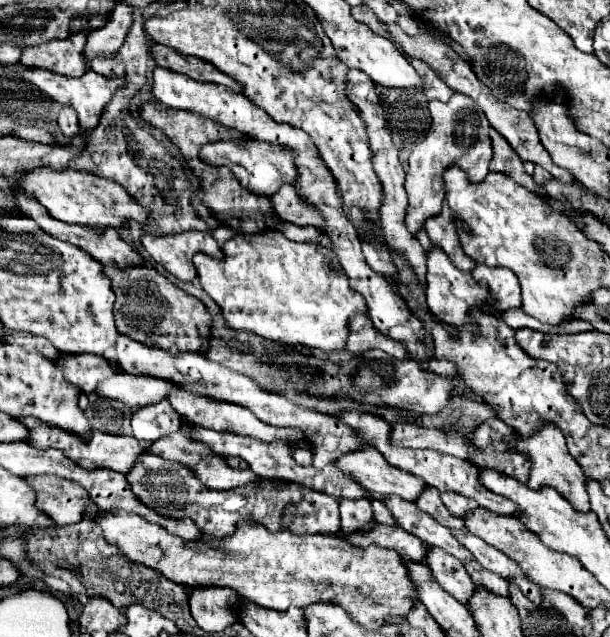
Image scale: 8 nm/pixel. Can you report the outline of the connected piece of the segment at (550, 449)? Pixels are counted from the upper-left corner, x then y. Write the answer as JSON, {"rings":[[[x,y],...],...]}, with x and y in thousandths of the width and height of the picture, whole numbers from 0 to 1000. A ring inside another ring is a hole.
{"rings":[[[889,669],[889,675],[882,675],[882,681],[875,681],[875,688],[849,688],[843,694],[846,694],[846,703],[852,703],[852,710],[859,710],[869,719],[872,741],[869,741],[866,763],[872,769],[889,769],[889,766],[902,763],[902,766],[915,769],[941,794],[941,801],[948,801],[948,804],[967,801],[967,785],[964,785],[964,772],[961,772],[961,747],[954,744],[948,725],[941,725],[941,719],[928,706],[928,691],[921,688],[918,675],[908,675],[908,669]]]}

